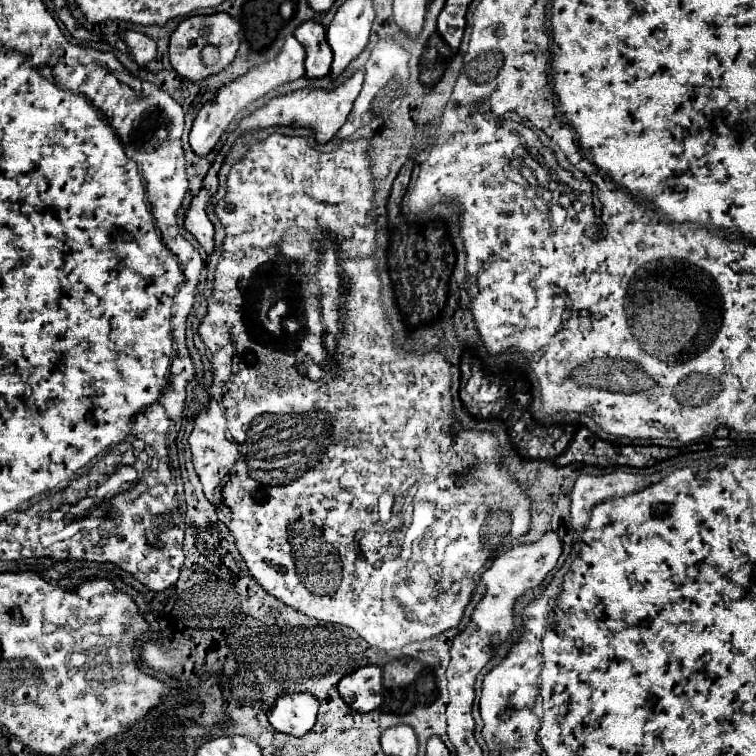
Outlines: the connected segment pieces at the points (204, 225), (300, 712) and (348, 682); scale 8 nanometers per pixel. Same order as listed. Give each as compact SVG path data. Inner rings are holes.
M226 143L222 147L220 155L216 157L216 163L212 165L210 173L206 175L206 181L204 181L206 185L198 191L198 195L194 195L194 199L192 199L192 203L190 203L188 211L186 211L186 219L184 219L184 229L194 235L194 239L204 247L206 253L214 251L214 225L206 217L206 203L216 193L216 189L218 189L216 173L220 169L220 161L230 151L230 147L232 147L232 143Z
M298 691L278 695L276 703L268 709L266 715L276 731L302 737L314 727L316 713L318 699L310 691Z
M378 665L354 669L340 679L338 693L354 711L372 711L382 703L382 669Z

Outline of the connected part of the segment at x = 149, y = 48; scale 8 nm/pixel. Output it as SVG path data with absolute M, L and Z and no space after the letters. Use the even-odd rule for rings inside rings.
M126 31L124 41L130 47L132 57L138 65L146 65L148 61L152 61L156 57L156 43L148 35L138 33L138 31Z

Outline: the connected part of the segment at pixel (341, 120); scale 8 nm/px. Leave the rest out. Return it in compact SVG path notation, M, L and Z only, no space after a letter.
M364 71L354 73L348 81L336 85L334 89L316 89L316 87L304 87L280 97L272 97L264 107L256 109L252 115L244 117L238 123L238 131L254 129L254 127L272 127L272 125L296 125L296 127L310 127L316 133L318 143L328 143L334 133L346 123L346 117L352 109L354 99L358 97L362 89Z

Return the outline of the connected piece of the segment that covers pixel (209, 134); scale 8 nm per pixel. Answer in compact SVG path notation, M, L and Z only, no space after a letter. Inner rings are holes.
M288 35L286 41L284 41L284 47L280 49L280 53L278 53L274 59L270 59L270 61L266 61L266 63L260 63L260 65L252 67L246 75L242 75L242 77L238 77L238 79L232 79L232 81L228 81L226 85L222 85L222 87L216 91L216 95L202 105L202 109L198 111L198 115L196 115L196 119L194 119L194 125L192 125L192 131L190 131L192 151L194 151L196 155L206 155L206 153L210 153L210 151L214 149L214 145L218 143L220 135L226 131L226 127L230 125L230 121L234 119L234 115L236 115L240 109L244 109L244 107L250 105L252 101L260 99L260 97L266 95L268 91L272 91L272 89L276 89L276 87L280 87L280 85L284 85L284 83L288 83L288 81L294 81L294 79L302 77L302 75L304 75L304 57L306 57L304 47L298 43L298 39L296 39L294 35Z

